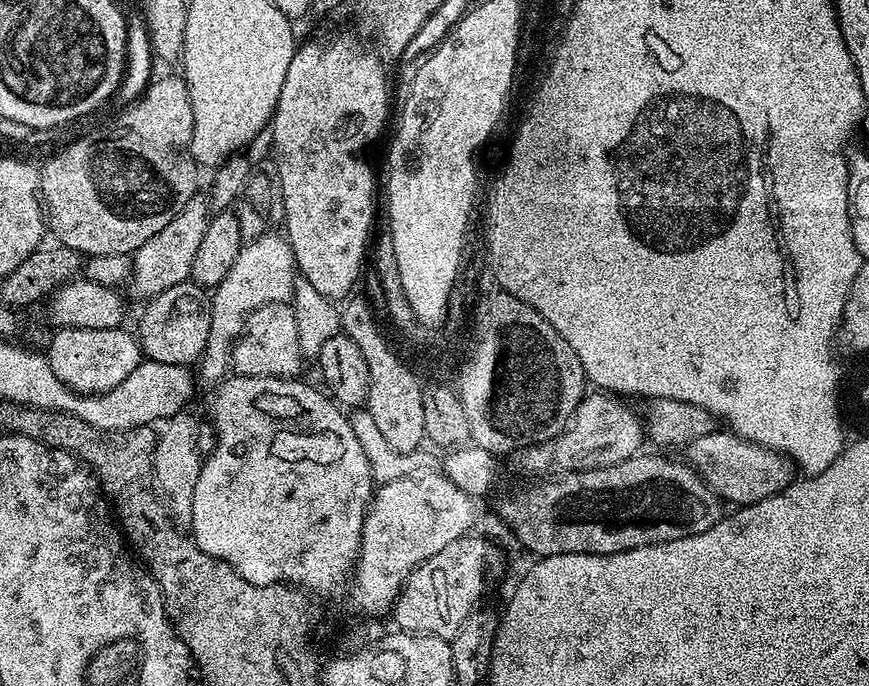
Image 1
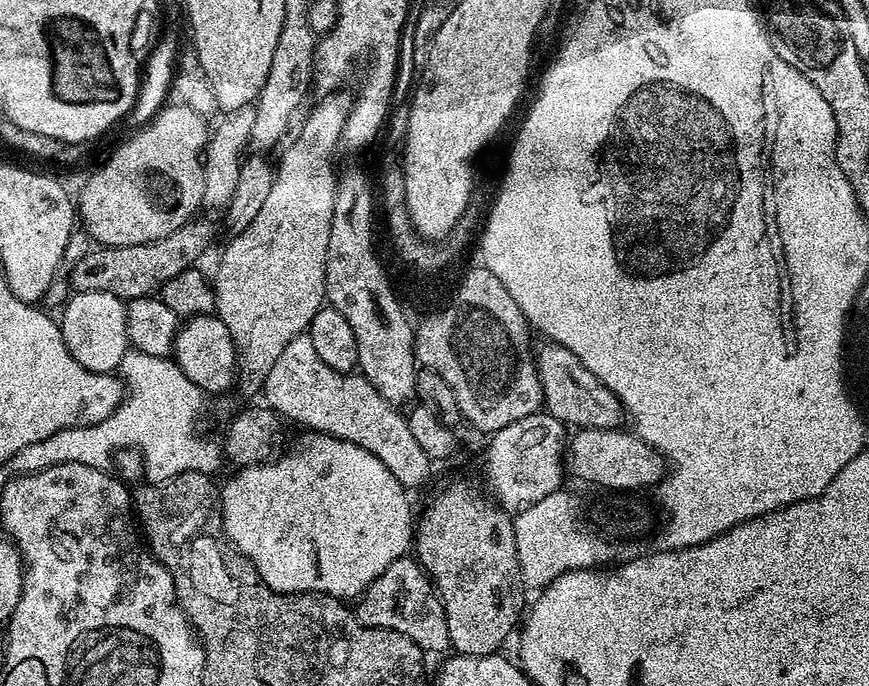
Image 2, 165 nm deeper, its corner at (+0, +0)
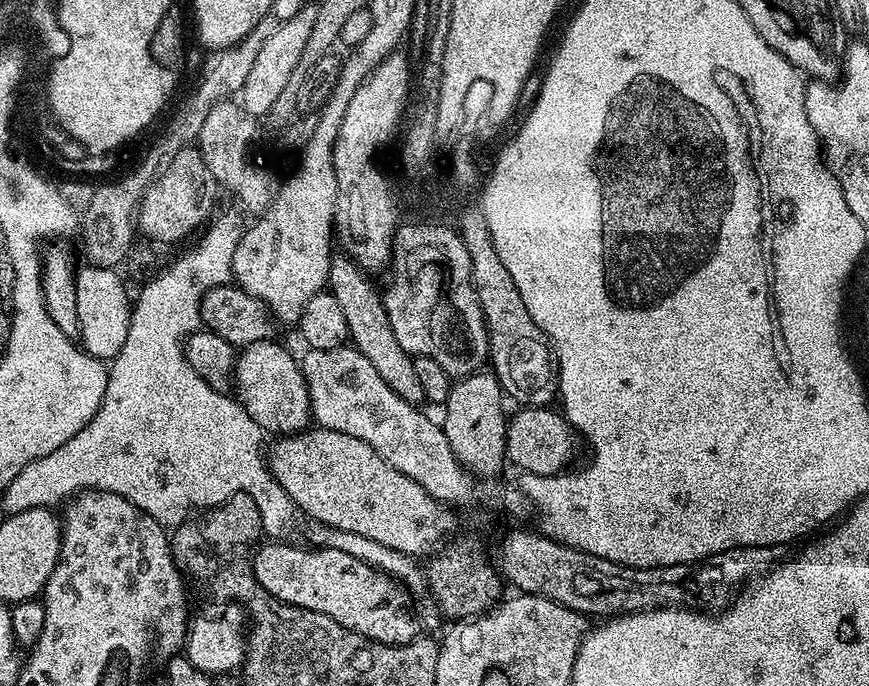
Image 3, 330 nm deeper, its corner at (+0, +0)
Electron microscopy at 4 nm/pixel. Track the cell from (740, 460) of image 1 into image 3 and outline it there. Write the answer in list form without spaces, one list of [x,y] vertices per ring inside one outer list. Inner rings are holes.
[[[524,406],[516,411],[520,412],[511,413],[508,421],[508,433],[506,434],[507,463],[513,464],[516,468],[521,468],[521,473],[530,476],[557,476],[559,472],[565,471],[573,463],[571,460],[576,456],[576,440],[578,441],[576,430],[559,411],[552,412],[551,407],[529,408]]]

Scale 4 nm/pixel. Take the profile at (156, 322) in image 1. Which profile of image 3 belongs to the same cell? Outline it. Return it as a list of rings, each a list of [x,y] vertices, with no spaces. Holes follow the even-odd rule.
[[[275,339],[254,342],[237,355],[234,396],[265,433],[295,436],[305,431],[312,420],[310,394],[301,361],[276,343]]]

